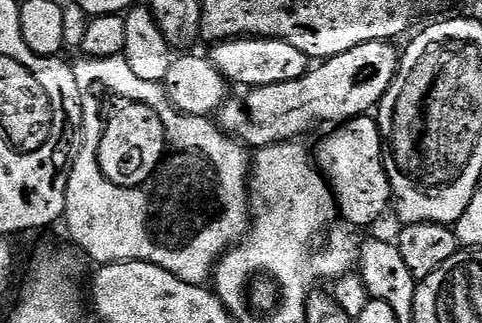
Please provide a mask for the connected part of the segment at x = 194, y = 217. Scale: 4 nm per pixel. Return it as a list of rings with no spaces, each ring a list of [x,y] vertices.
[[[80,57],[79,63],[74,63],[77,92],[81,96],[83,105],[83,126],[99,126],[97,124],[97,108],[103,106],[103,100],[117,100],[127,102],[131,100],[147,100],[163,118],[167,132],[173,142],[179,144],[179,150],[189,152],[199,162],[199,178],[195,180],[197,188],[179,188],[179,180],[175,178],[173,168],[163,162],[155,160],[151,172],[135,182],[135,184],[121,184],[107,176],[109,168],[101,160],[101,150],[97,146],[97,138],[83,138],[79,155],[69,176],[67,195],[63,218],[67,222],[67,230],[75,237],[75,242],[95,261],[95,264],[109,262],[148,262],[165,268],[165,272],[173,272],[181,280],[194,286],[204,285],[214,275],[219,259],[232,246],[243,241],[253,222],[253,202],[249,197],[249,154],[235,139],[230,138],[224,130],[210,117],[198,118],[182,114],[172,106],[167,91],[158,82],[141,80],[129,68],[126,57],[117,58],[88,58]]]

